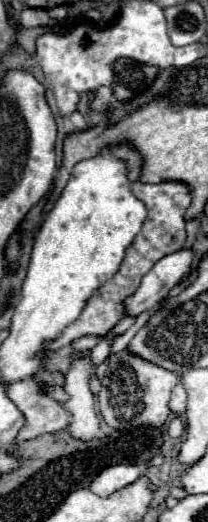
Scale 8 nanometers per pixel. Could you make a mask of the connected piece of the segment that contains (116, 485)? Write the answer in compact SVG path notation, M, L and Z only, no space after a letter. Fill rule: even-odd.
M135 464L109 466L91 482L89 490L95 492L97 496L111 496L111 494L127 488L127 484L133 484L139 476L141 476L141 472L139 472L139 466L135 466Z

